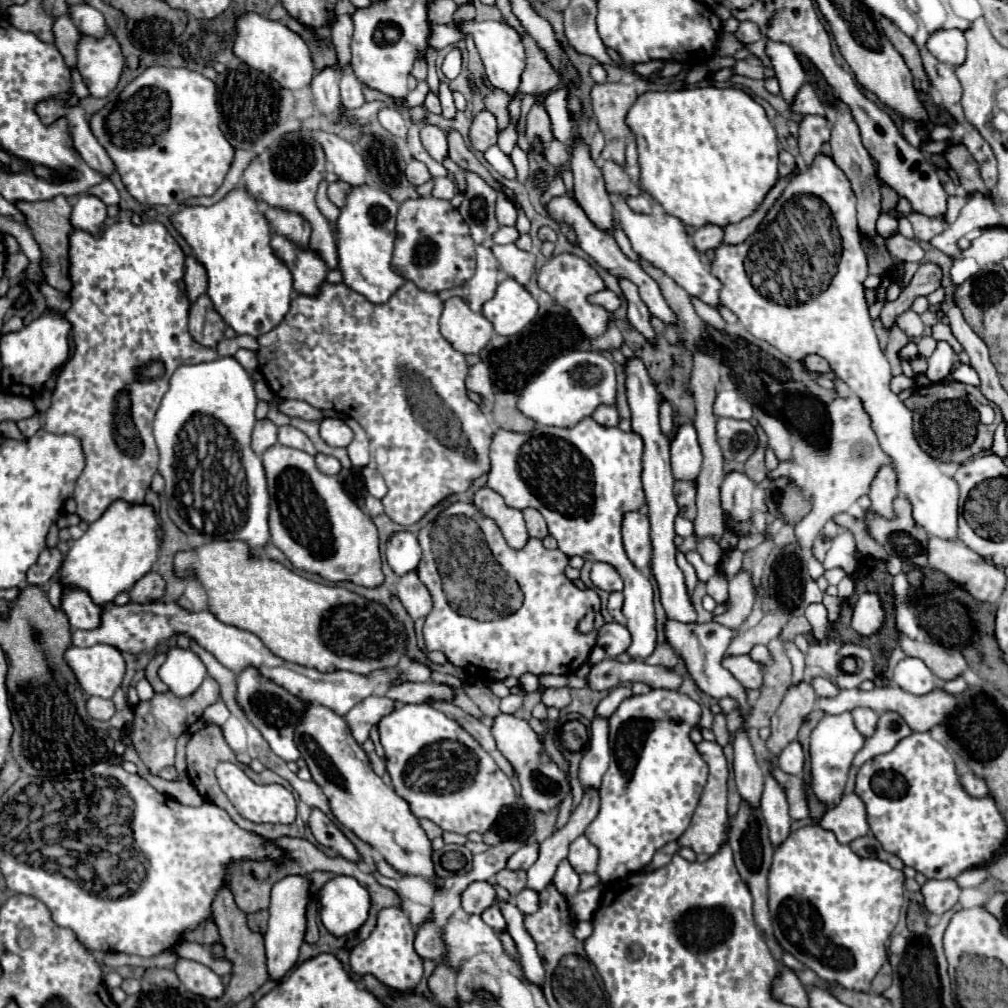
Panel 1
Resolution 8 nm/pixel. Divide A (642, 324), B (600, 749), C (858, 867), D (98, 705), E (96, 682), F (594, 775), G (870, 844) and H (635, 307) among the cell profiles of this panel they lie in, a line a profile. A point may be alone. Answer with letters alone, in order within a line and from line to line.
A H
B F
C
D
E
G

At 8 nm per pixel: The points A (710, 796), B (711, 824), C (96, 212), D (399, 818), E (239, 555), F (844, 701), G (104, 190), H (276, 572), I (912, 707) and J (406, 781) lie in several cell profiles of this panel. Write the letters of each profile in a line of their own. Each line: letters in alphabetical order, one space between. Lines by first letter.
A B
C
D
E H
F I
G
J

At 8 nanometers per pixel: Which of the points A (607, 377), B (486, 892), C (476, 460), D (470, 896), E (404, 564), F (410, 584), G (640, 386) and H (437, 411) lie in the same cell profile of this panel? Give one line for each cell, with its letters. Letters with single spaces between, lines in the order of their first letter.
A
B D
C H
E
F
G

